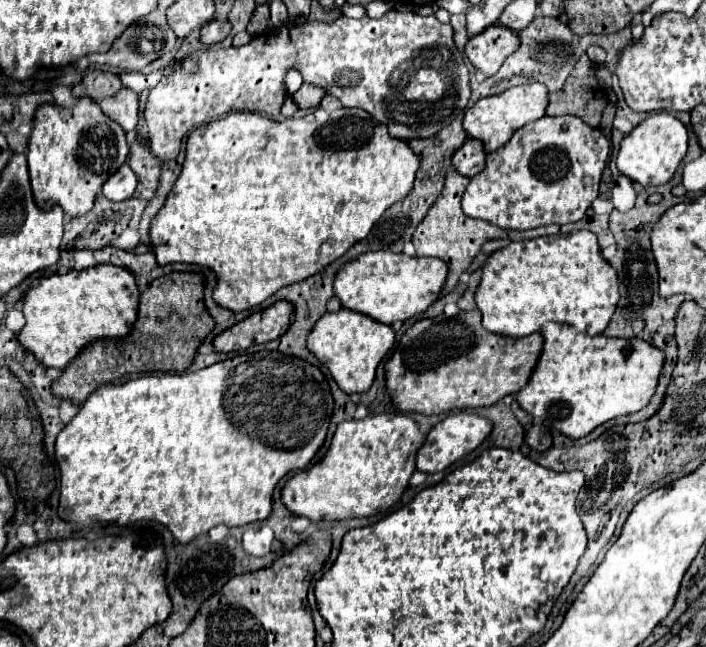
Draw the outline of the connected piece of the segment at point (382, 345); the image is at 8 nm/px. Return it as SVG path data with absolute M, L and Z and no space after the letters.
M349 309L325 313L309 333L309 349L329 367L337 385L349 395L365 393L371 387L377 367L393 347L395 331L389 325L377 323L375 319Z

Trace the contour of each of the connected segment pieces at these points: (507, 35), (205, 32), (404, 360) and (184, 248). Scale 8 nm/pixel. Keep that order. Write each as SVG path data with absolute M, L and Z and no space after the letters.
M491 25L483 33L469 39L465 53L469 61L485 75L495 75L503 61L521 45L515 31L503 25Z
M215 19L201 27L201 41L205 45L213 45L223 41L231 33L231 23L227 19Z
M461 311L457 317L421 319L397 343L387 363L387 391L399 411L441 415L461 409L489 407L525 387L537 367L543 339L533 333L521 339L497 335L481 327L481 311Z
M317 107L303 117L285 119L285 121L271 121L259 113L231 113L219 121L197 127L187 139L187 155L185 155L181 175L177 183L173 185L171 193L167 195L165 207L151 221L151 243L157 255L157 263L167 265L167 263L181 261L181 263L195 263L199 267L209 267L219 275L219 285L213 293L213 299L221 307L231 309L231 311L251 309L263 303L265 299L269 299L271 295L275 295L281 287L299 283L301 279L309 279L309 275L323 271L323 267L327 267L329 263L345 255L345 251L353 243L357 243L359 239L365 239L365 235L369 235L371 227L381 219L381 215L393 203L405 199L407 193L413 189L419 161L421 159L413 153L407 141L391 137L387 127L383 123L373 123L373 117L363 109L337 109L337 111L327 113L325 109Z

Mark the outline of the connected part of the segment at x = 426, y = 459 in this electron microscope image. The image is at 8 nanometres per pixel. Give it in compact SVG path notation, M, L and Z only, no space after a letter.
M453 413L447 419L443 419L439 425L435 425L431 429L431 433L427 435L425 445L417 451L417 471L425 471L425 473L437 473L437 471L445 471L447 467L451 467L453 463L465 459L469 453L473 453L493 431L493 421L475 413Z

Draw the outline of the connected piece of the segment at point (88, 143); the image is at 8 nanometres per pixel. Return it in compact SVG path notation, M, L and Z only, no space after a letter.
M81 97L71 109L41 105L35 111L33 133L27 147L29 177L37 207L49 211L59 205L63 213L73 219L89 213L105 179L125 163L127 151L125 131L117 127L93 99Z

